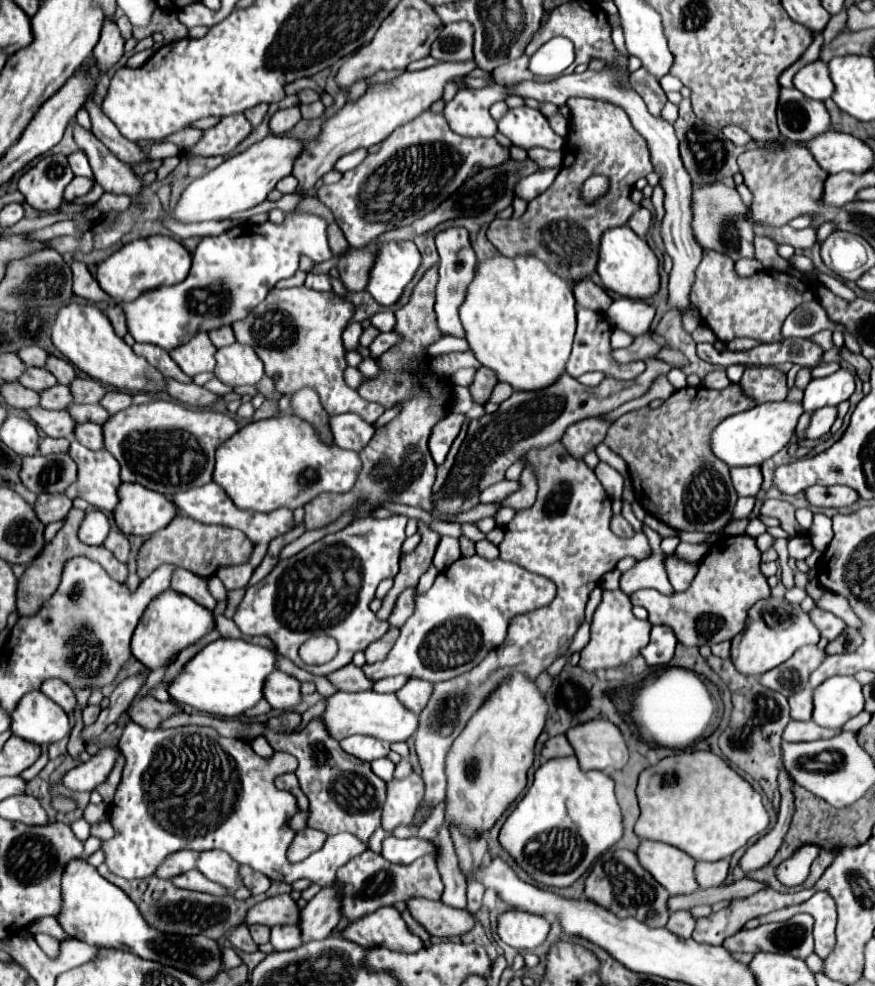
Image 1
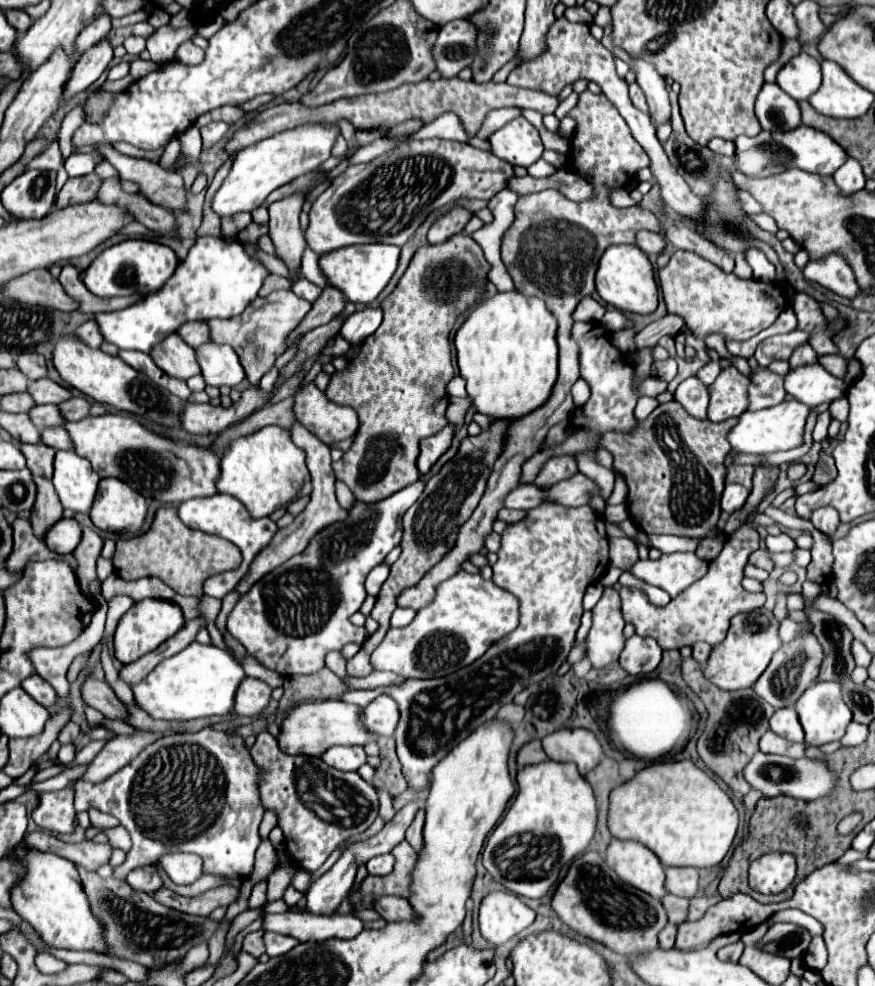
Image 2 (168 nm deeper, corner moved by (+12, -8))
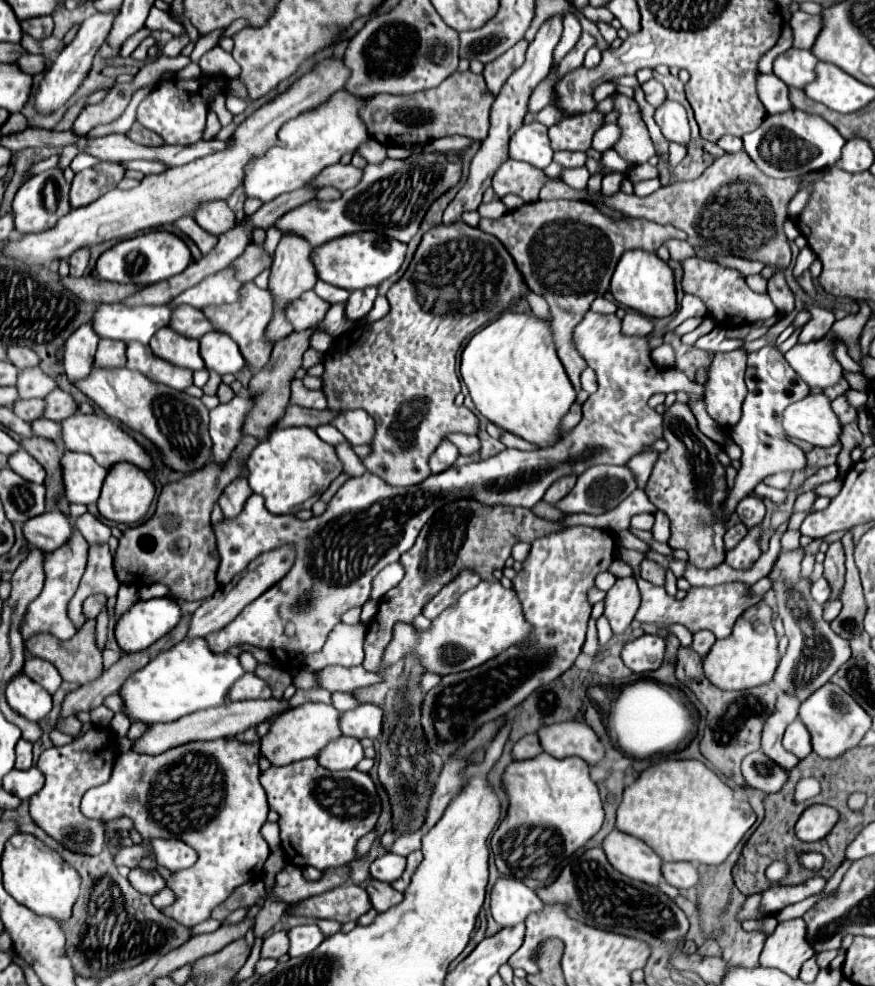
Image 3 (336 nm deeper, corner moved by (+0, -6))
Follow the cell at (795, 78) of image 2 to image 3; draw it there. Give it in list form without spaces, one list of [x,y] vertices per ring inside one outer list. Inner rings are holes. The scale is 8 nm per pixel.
[[[790,48],[774,60],[772,70],[788,86],[804,88],[808,84],[808,80],[814,80],[814,66],[816,64],[818,64],[818,60],[814,60],[810,50]]]

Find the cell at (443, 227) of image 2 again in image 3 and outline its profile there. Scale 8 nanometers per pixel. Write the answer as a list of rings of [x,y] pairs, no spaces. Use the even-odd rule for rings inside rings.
[[[552,16],[548,18],[534,42],[528,46],[528,52],[526,52],[526,62],[508,78],[508,82],[502,86],[500,94],[496,96],[494,104],[492,104],[492,110],[490,110],[490,132],[488,132],[488,138],[486,142],[482,142],[480,150],[474,154],[472,158],[472,164],[470,164],[470,172],[468,172],[468,178],[464,182],[464,186],[458,190],[456,198],[448,204],[448,208],[444,210],[444,222],[454,222],[462,216],[462,212],[468,212],[468,210],[478,210],[480,202],[482,202],[482,194],[484,190],[490,186],[490,180],[494,176],[494,172],[498,170],[498,166],[502,162],[508,160],[508,140],[510,136],[522,126],[522,120],[528,112],[528,98],[532,94],[532,90],[538,86],[540,80],[546,78],[548,70],[550,70],[550,64],[552,64],[552,52],[560,40],[560,34],[562,34],[562,16]]]

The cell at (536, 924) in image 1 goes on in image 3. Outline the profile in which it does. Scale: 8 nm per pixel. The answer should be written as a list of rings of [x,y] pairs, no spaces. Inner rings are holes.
[[[498,878],[490,894],[492,918],[500,926],[514,926],[524,922],[530,912],[542,908],[542,900],[532,888],[516,878]]]

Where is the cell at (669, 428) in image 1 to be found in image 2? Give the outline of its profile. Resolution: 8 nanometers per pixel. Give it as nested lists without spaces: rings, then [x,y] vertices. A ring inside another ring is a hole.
[[[670,400],[666,404],[660,404],[646,420],[640,420],[634,430],[630,432],[606,432],[602,434],[600,438],[600,448],[608,450],[612,456],[614,456],[614,470],[620,472],[628,484],[628,498],[626,498],[626,506],[628,506],[628,512],[630,512],[630,518],[632,522],[646,534],[676,534],[676,536],[688,536],[688,538],[700,538],[700,536],[706,536],[718,522],[720,518],[720,496],[722,496],[722,490],[724,490],[724,476],[726,476],[726,468],[724,468],[724,458],[728,454],[728,446],[726,446],[726,430],[730,430],[738,420],[736,418],[728,418],[724,422],[712,422],[712,420],[698,420],[694,416],[690,416],[684,406],[676,400]]]

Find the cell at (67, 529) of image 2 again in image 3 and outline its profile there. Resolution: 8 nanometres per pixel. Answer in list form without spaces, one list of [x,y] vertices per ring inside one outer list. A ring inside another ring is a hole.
[[[48,510],[42,516],[30,518],[22,526],[26,542],[42,552],[52,552],[54,548],[60,548],[70,538],[72,530],[72,520],[60,510]]]

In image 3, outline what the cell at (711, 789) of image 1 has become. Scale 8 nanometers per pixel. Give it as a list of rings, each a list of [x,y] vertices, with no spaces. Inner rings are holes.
[[[662,760],[648,766],[634,784],[624,788],[622,802],[616,814],[616,828],[644,840],[664,862],[692,862],[692,864],[722,864],[756,816],[748,802],[738,802],[730,786],[726,786],[710,768],[698,760]]]

